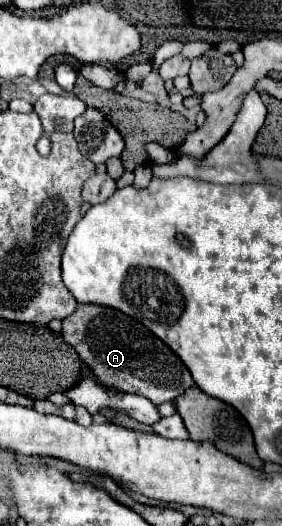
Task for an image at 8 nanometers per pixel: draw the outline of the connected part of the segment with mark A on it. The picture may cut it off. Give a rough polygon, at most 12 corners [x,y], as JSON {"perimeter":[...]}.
{"perimeter":[[81,303],[63,319],[101,385],[175,401],[195,381],[137,319]]}

